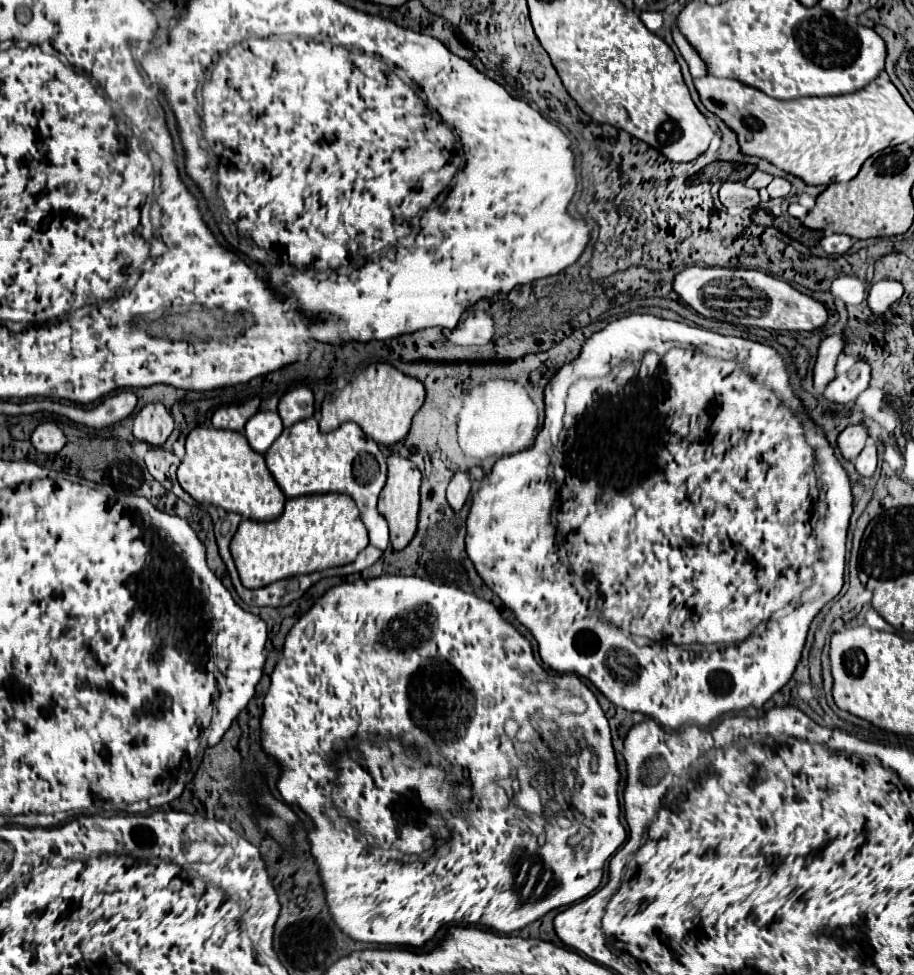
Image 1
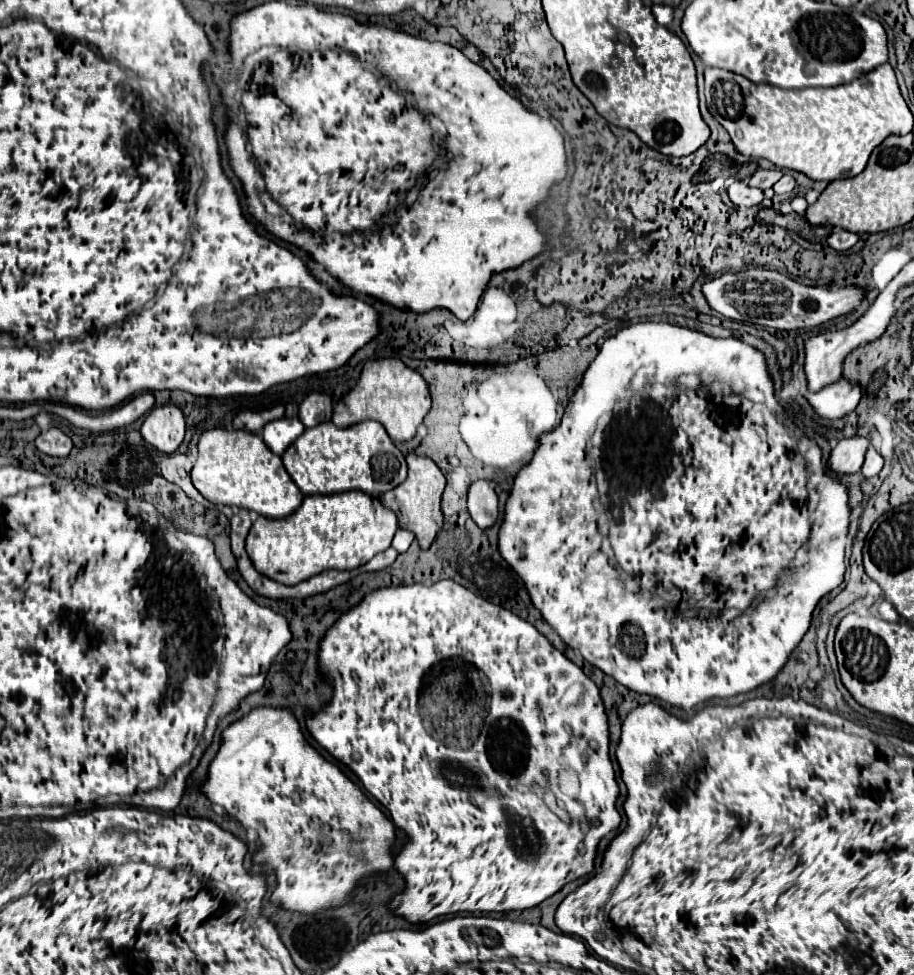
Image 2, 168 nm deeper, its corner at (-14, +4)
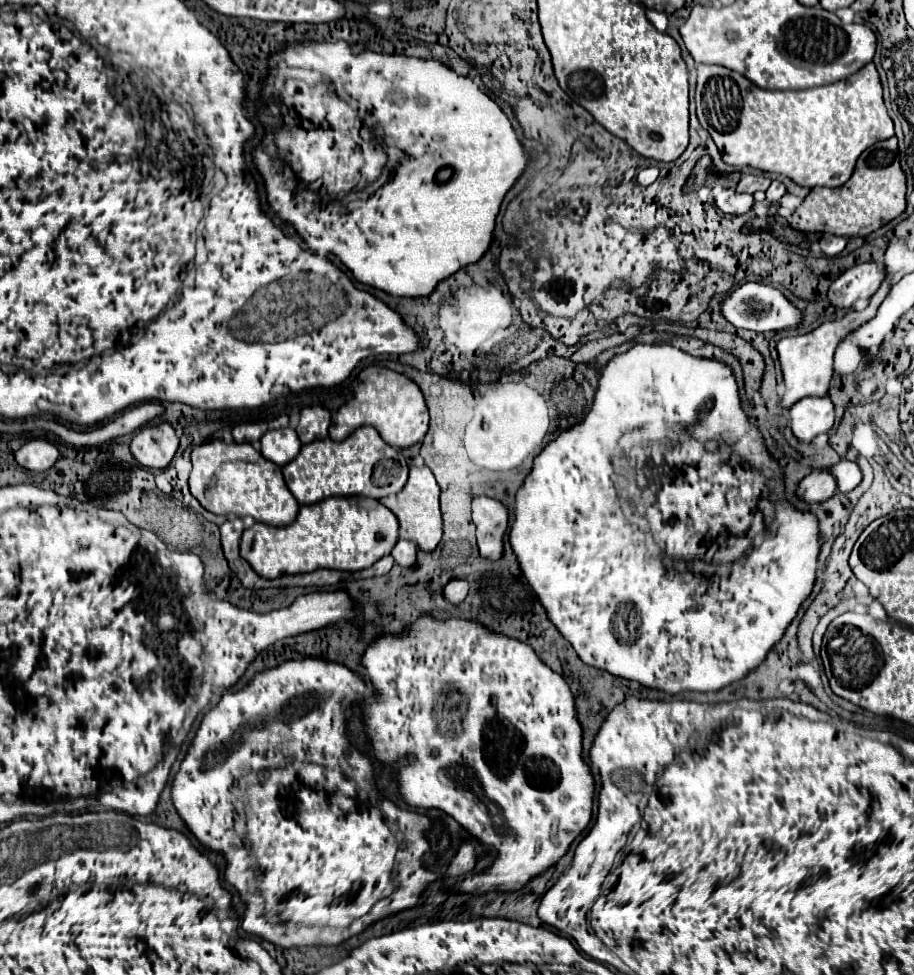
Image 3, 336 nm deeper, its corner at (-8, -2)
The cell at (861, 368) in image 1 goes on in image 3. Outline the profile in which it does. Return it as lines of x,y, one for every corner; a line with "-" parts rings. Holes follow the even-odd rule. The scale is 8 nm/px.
830,395
804,397
790,407
792,433
800,441
812,441
820,433
826,433
834,425
836,413

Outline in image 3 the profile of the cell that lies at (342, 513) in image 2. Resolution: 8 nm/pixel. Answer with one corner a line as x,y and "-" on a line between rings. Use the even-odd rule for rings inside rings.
330,497
298,511
294,523
270,527
254,523
246,529
240,543
240,555
260,577
278,579
282,575
310,573
322,567
340,571
360,571
388,555
398,541
398,521
390,509
376,499
366,497

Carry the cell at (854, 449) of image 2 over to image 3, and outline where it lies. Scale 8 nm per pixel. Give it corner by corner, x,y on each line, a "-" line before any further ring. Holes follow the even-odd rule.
828,469
812,471
808,477
802,479
802,483
798,487
798,495
810,503
826,501
828,497
834,495
834,491
836,491
836,477
832,477
832,473
828,473

